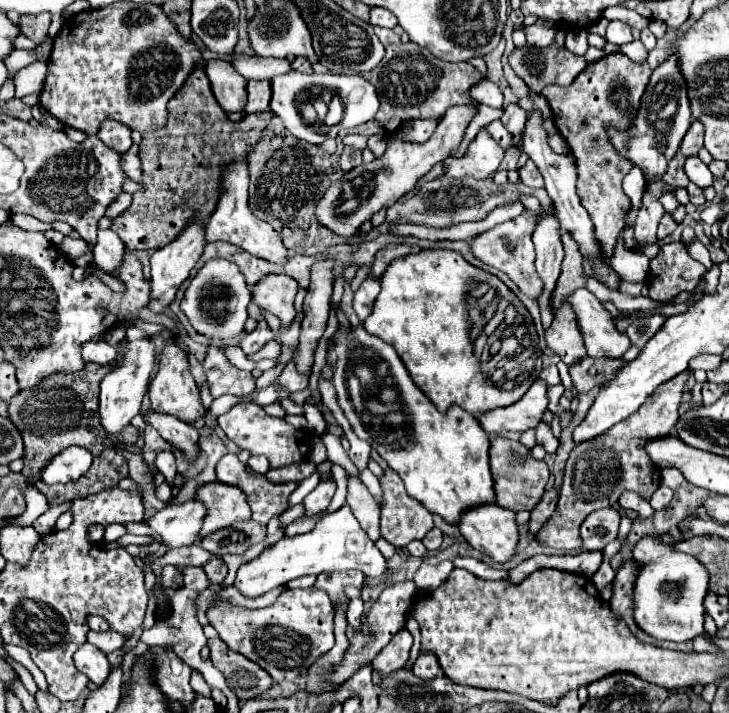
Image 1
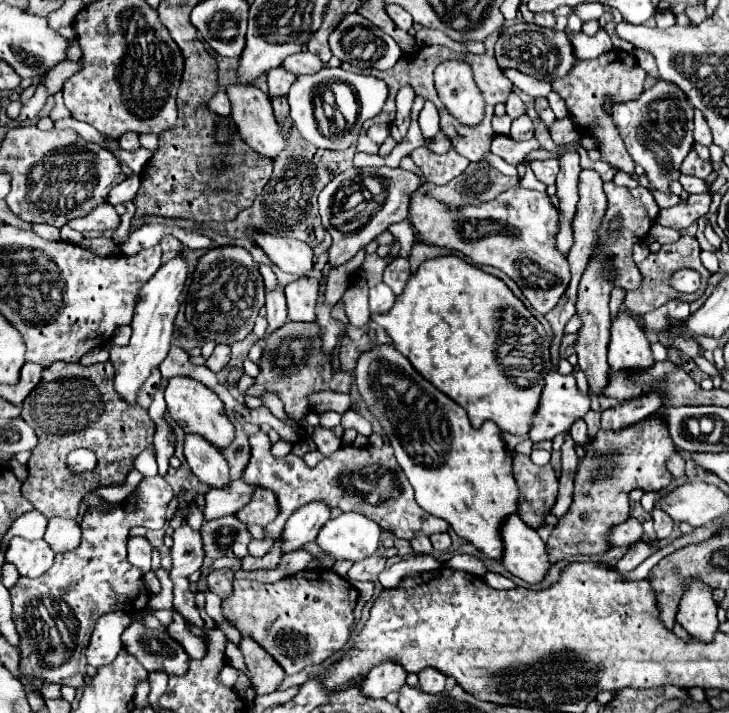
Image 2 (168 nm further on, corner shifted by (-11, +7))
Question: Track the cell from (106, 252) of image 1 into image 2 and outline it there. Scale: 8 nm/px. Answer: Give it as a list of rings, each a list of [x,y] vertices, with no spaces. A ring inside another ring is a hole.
[[[102,203],[88,215],[68,221],[67,225],[79,231],[83,236],[89,231],[106,231],[106,229],[118,229],[120,225],[120,215],[116,213],[114,205]]]

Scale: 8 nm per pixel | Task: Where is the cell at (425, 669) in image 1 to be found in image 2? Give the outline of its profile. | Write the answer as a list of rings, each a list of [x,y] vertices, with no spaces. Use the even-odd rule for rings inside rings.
[[[426,669],[426,671],[418,673],[418,677],[420,677],[420,687],[418,689],[422,689],[424,693],[434,693],[436,695],[436,693],[442,693],[444,691],[446,677],[440,671]]]

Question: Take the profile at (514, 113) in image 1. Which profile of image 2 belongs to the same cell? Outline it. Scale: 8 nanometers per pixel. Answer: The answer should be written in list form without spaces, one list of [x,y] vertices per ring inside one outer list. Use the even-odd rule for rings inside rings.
[[[522,115],[522,117],[514,119],[508,137],[514,139],[514,141],[526,141],[526,139],[532,139],[532,137],[534,137],[534,125],[532,125],[530,117],[528,117],[528,115]]]

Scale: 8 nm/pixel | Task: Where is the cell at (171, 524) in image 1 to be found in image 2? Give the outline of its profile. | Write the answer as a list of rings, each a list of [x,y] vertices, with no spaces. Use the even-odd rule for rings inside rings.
[[[244,479],[232,481],[224,489],[210,489],[206,495],[204,519],[210,521],[210,519],[224,517],[224,515],[234,515],[236,511],[240,511],[240,507],[250,503],[256,489],[258,489],[256,485],[246,483]]]

